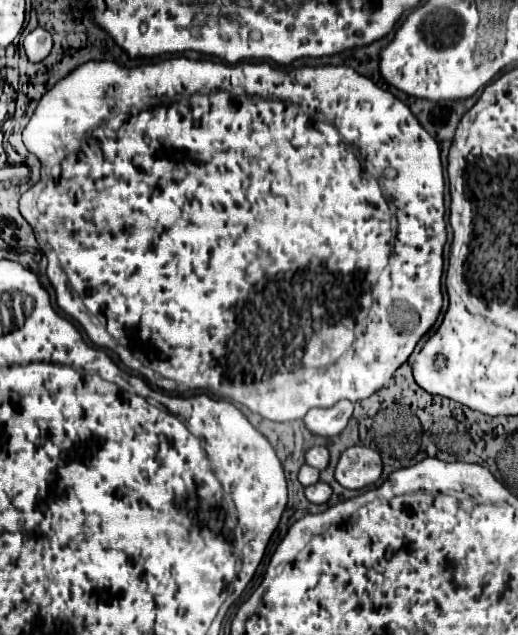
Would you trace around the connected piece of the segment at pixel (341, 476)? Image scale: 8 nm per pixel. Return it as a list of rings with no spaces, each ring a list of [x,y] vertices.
[[[350,447],[336,465],[336,481],[346,489],[364,489],[374,485],[382,475],[382,459],[376,449]]]

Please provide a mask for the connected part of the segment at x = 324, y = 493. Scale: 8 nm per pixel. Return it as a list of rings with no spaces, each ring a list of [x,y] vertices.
[[[322,481],[308,485],[304,491],[306,491],[306,499],[310,503],[326,503],[332,495],[332,487],[328,483],[322,483]]]

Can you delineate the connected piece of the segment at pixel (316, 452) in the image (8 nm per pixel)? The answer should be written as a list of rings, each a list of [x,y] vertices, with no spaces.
[[[312,447],[308,453],[306,453],[306,463],[316,467],[316,469],[326,469],[328,467],[328,461],[330,461],[330,455],[328,455],[328,449],[326,447]]]

